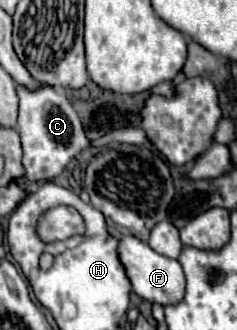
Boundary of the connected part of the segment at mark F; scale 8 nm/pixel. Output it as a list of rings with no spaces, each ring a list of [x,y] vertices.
[[[121,236],[119,258],[121,258],[123,266],[127,268],[127,276],[131,280],[133,292],[137,296],[141,296],[143,300],[147,300],[151,304],[157,302],[161,306],[173,306],[173,304],[179,304],[183,300],[185,276],[183,276],[183,268],[177,260],[157,254],[153,248],[149,248],[147,242],[141,242],[133,236]]]

